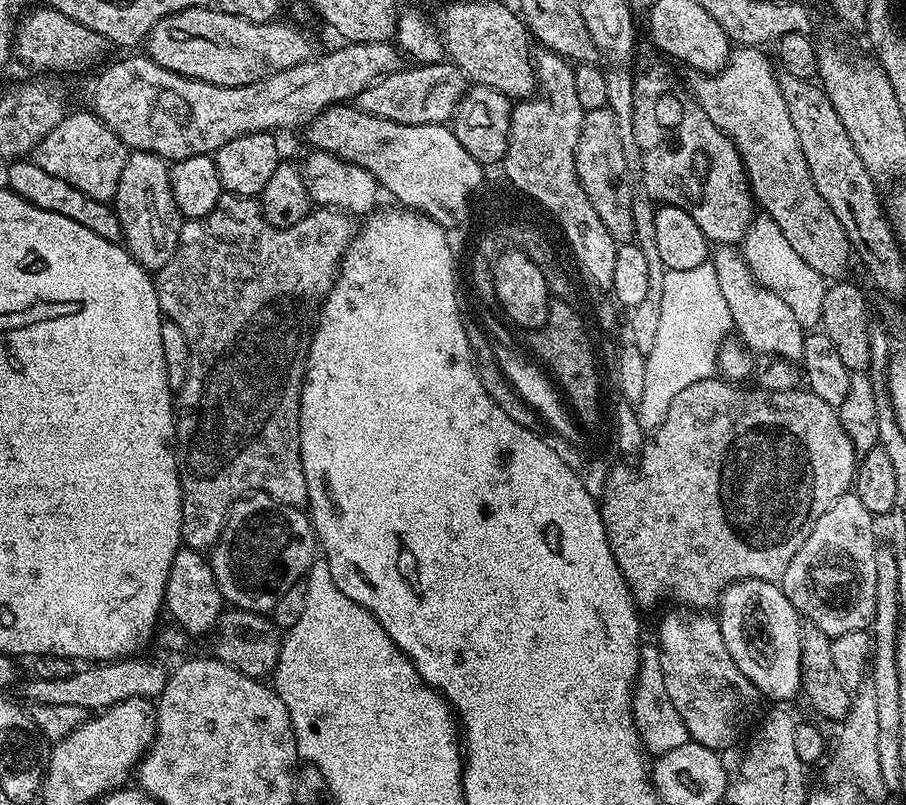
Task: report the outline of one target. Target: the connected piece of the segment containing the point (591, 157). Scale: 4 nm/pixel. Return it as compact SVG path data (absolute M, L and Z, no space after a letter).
M608 107L585 112L582 118L582 134L578 138L576 151L576 173L594 210L598 210L598 218L602 218L606 230L610 230L610 234L617 242L631 241L633 239L631 206L634 192L631 182L628 181L630 167L618 136L614 114Z

